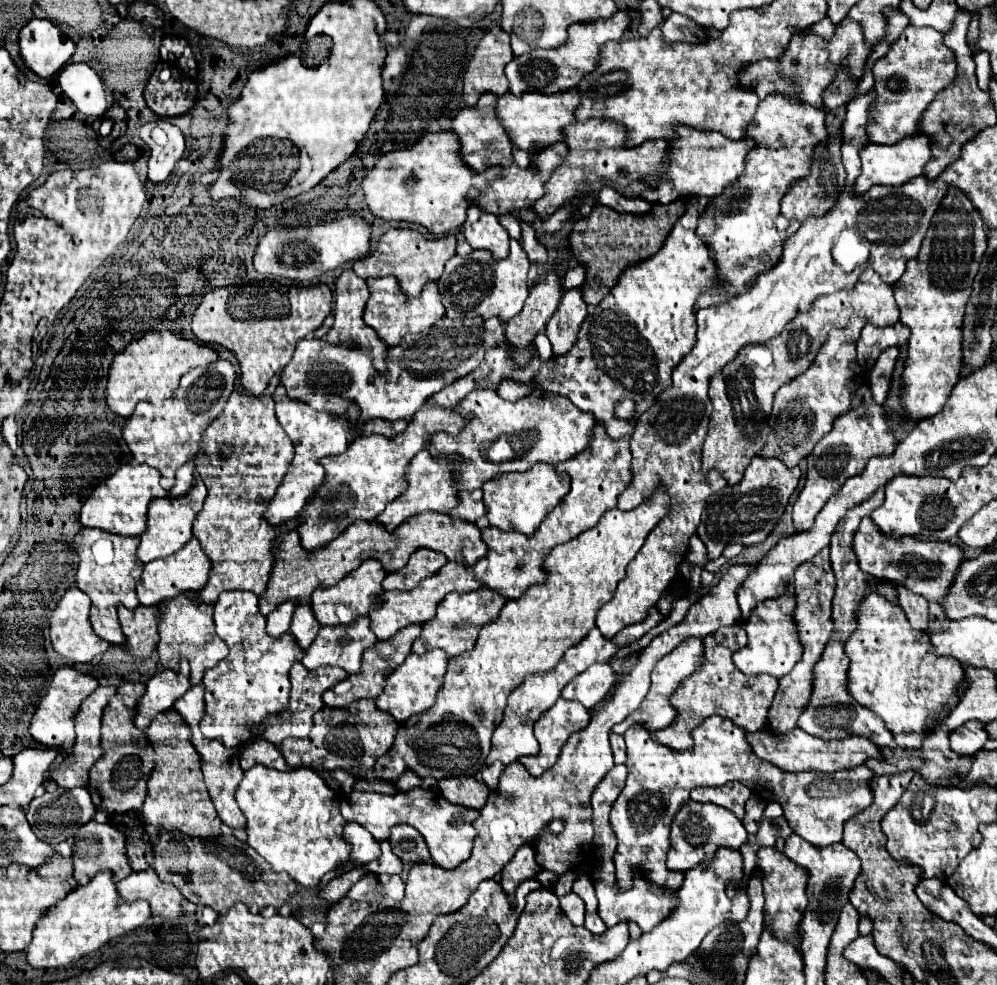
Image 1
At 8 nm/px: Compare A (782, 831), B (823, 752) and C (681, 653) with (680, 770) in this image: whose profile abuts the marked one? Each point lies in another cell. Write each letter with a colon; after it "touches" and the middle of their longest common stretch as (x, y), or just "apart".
A: touches (787, 823)
B: touches (796, 771)
C: touches (643, 725)

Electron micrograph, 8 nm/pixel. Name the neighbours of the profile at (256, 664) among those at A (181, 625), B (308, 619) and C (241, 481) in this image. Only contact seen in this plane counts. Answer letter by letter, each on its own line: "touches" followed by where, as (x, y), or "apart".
A: touches (221, 639)
B: touches (296, 641)
C: touches (236, 590)

